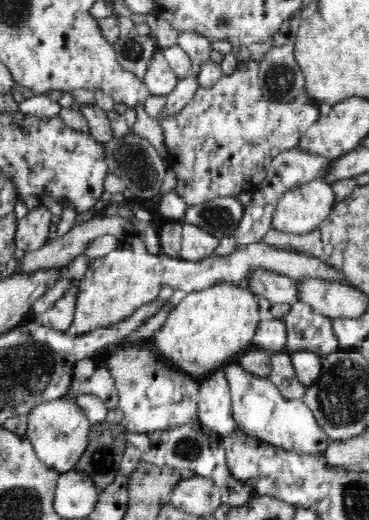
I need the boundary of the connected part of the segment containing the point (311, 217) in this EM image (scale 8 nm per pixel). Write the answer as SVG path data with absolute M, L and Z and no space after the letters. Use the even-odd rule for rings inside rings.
M322 178L287 190L277 202L271 226L286 234L308 234L336 204L333 185Z

